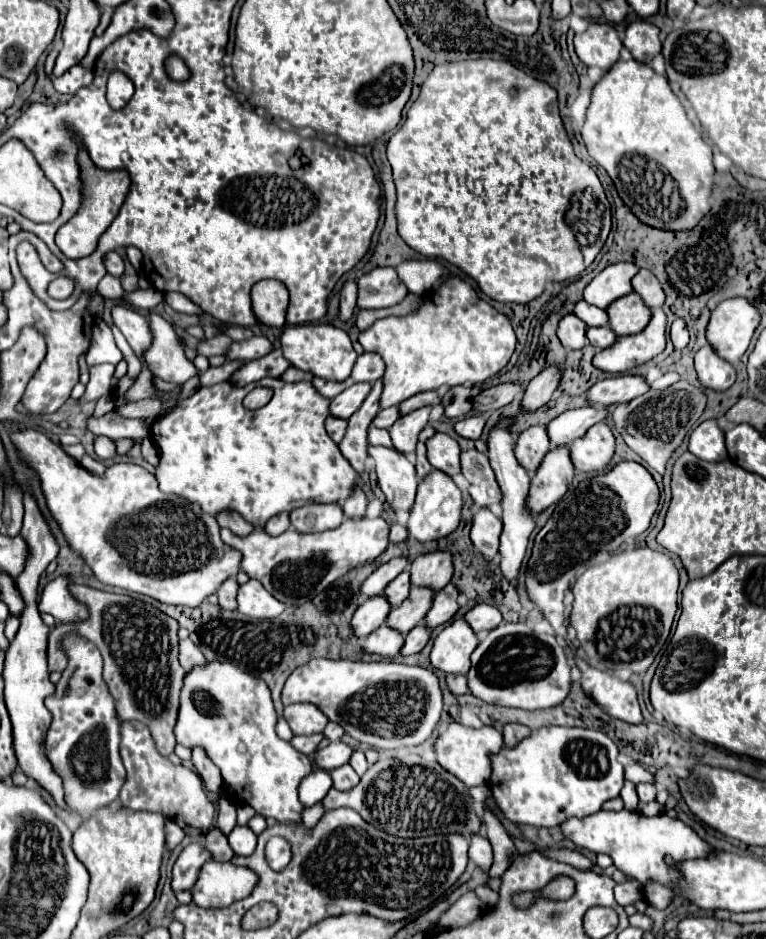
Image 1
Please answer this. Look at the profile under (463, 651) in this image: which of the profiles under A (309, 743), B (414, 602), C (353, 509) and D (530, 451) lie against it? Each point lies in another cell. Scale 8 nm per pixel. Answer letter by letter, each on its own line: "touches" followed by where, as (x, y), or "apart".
A: apart
B: apart
C: apart
D: apart

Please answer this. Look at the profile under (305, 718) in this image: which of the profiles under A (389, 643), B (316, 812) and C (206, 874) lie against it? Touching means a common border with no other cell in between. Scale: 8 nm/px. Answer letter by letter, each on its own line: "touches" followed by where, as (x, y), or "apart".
A: apart
B: apart
C: apart

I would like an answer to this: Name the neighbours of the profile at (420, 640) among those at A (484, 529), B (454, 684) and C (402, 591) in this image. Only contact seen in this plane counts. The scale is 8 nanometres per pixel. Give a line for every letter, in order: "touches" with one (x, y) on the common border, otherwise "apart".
A: apart
B: apart
C: apart

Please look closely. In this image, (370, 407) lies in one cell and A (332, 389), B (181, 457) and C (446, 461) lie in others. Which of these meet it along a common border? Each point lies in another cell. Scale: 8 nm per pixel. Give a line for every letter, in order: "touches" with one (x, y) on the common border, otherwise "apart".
A: apart
B: touches (348, 460)
C: apart

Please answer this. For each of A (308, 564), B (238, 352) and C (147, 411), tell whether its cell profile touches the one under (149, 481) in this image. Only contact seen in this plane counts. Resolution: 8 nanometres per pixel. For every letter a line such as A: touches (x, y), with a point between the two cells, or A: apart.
A: touches (232, 547)
B: apart
C: apart

